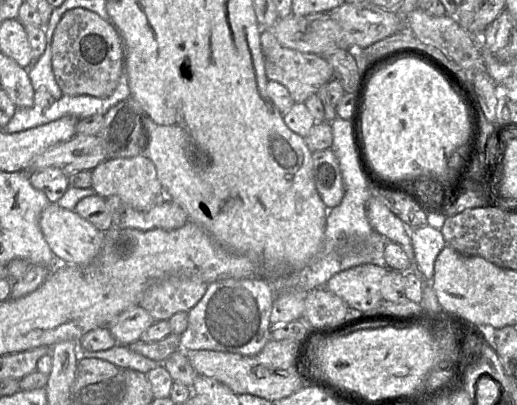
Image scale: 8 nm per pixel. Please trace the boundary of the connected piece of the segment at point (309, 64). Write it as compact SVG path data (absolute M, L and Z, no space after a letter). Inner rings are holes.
M262 29L260 35L265 73L268 80L282 84L295 103L304 103L319 88L333 79L333 69L324 56L306 53L282 46L270 29Z

